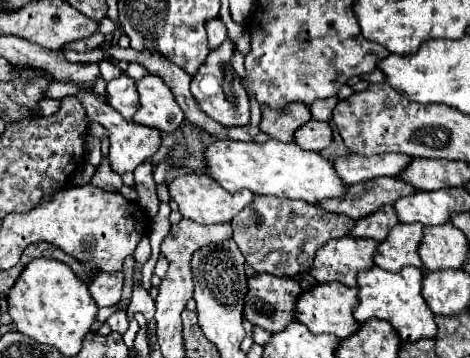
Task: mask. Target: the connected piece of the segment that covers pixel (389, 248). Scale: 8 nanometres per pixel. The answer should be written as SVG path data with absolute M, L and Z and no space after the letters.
M396 224L390 236L378 246L374 264L390 272L400 272L408 264L422 268L422 260L418 256L418 246L422 244L422 238L422 224Z

